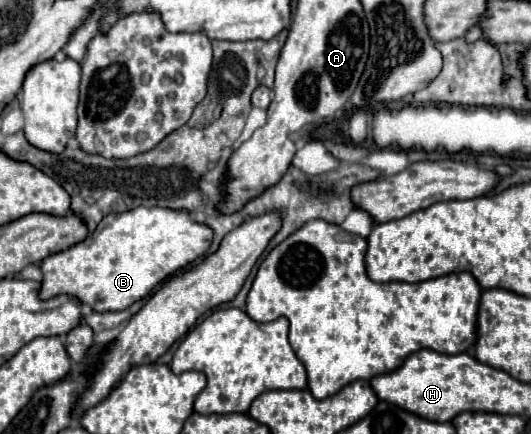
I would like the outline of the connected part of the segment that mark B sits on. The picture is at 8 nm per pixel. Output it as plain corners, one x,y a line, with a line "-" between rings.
138,206
122,214
108,214
82,242
48,256
40,264
44,272
40,298
48,300
58,294
70,294
96,312
124,310
146,298
170,274
202,258
212,238
212,228
192,220
188,210

